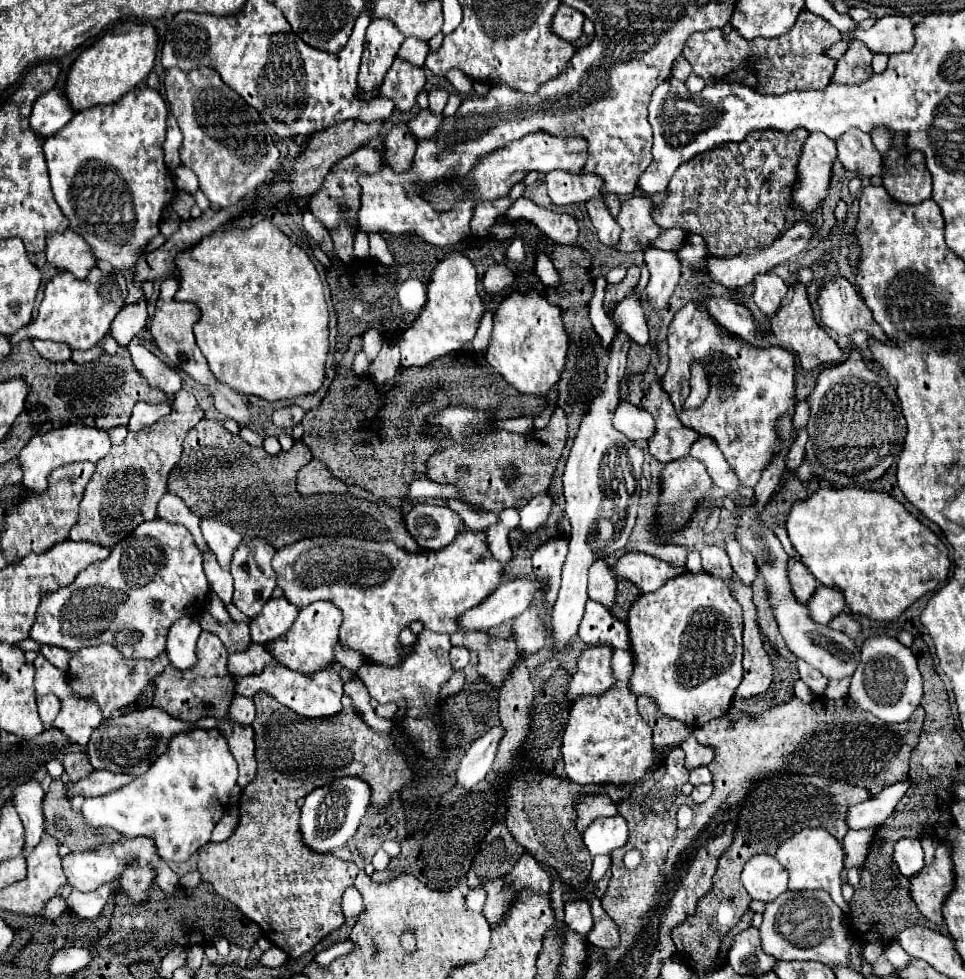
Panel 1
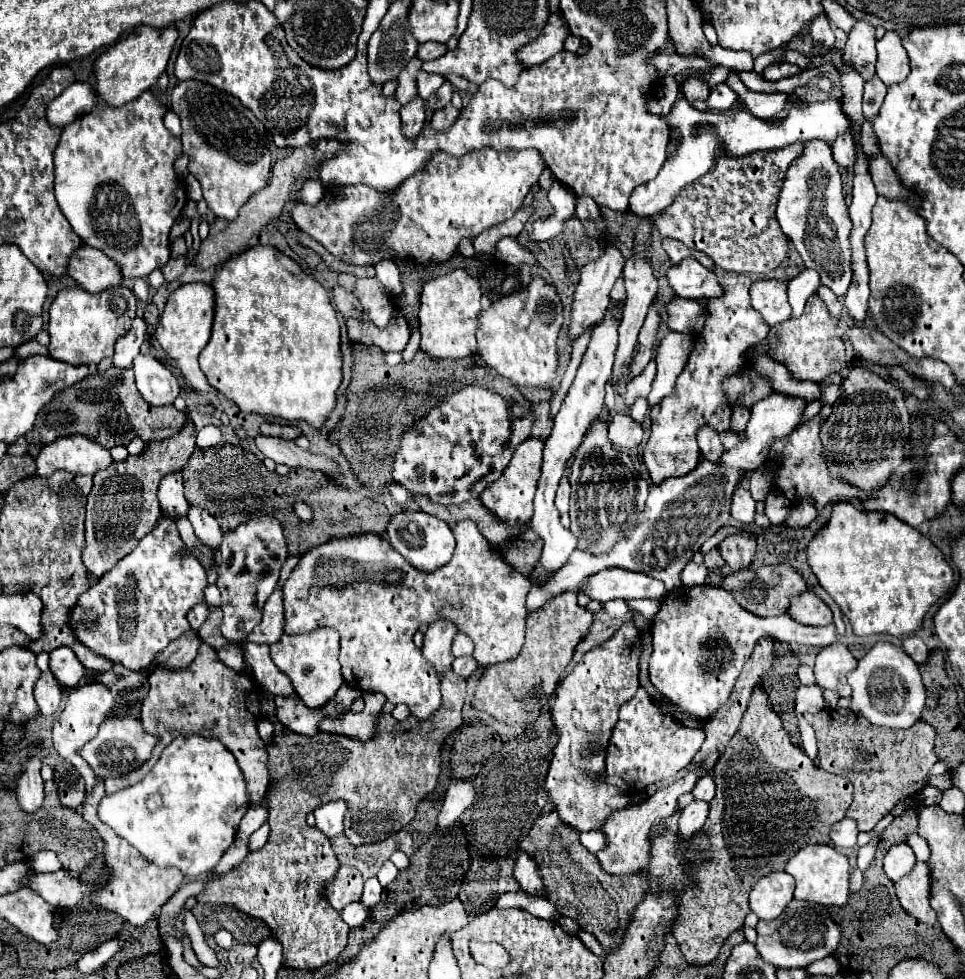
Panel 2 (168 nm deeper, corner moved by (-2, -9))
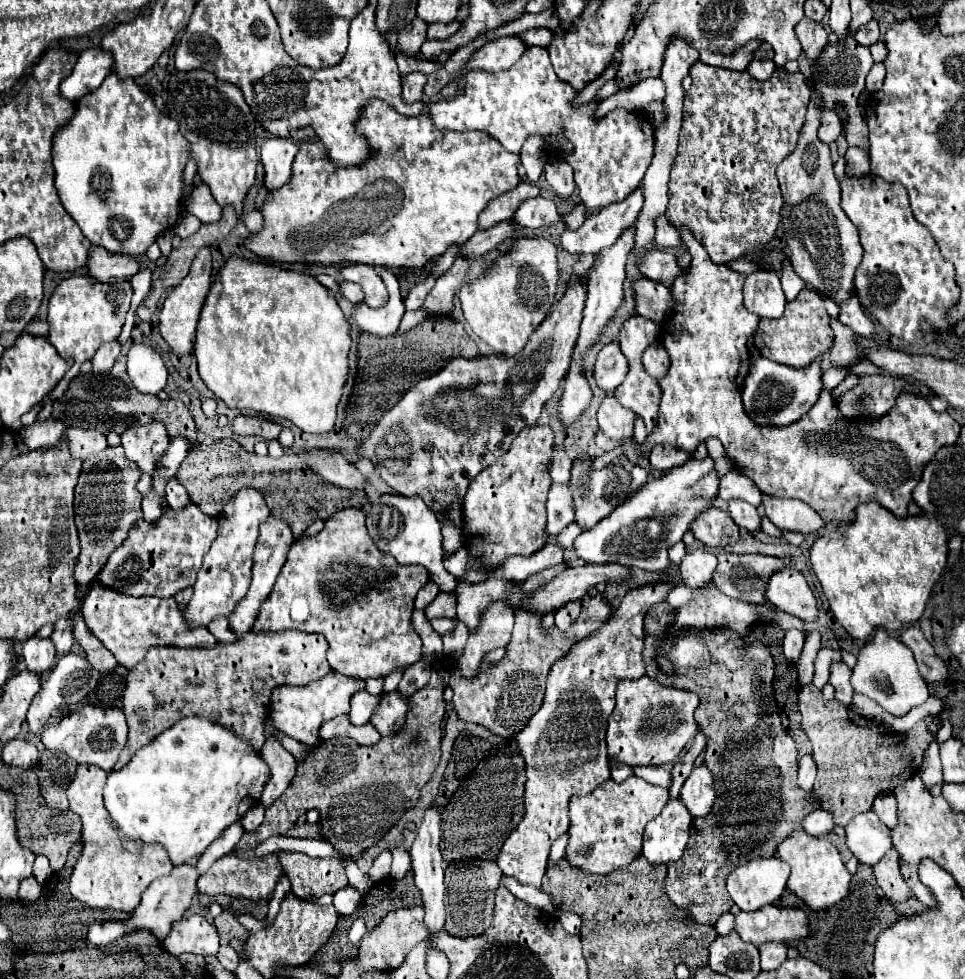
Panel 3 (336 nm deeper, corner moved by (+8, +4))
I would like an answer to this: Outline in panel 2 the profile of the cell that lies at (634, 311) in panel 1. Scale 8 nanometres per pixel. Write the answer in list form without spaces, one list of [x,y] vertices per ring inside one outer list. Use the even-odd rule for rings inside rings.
[[[637,399],[635,405],[633,405],[633,409],[631,409],[631,417],[635,421],[641,421],[641,425],[643,425],[645,423],[645,417],[647,417],[647,411],[649,411],[647,401],[645,399]]]

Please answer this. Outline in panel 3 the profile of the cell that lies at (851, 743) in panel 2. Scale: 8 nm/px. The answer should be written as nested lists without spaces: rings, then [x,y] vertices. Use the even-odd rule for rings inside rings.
[[[807,684],[799,692],[799,712],[803,716],[801,726],[813,744],[813,758],[817,762],[817,780],[813,792],[821,800],[821,808],[833,812],[837,826],[847,826],[857,814],[869,812],[873,800],[881,794],[893,792],[899,784],[915,776],[923,764],[927,746],[935,740],[925,722],[919,722],[905,740],[895,742],[893,734],[885,734],[891,744],[877,744],[861,736],[857,742],[857,720],[853,720],[851,708],[835,702],[825,702],[821,690]]]

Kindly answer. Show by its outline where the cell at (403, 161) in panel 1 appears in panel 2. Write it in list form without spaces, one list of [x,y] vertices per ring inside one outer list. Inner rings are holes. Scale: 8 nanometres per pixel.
[[[417,95],[415,101],[411,101],[411,103],[401,107],[401,123],[403,123],[401,129],[403,129],[403,135],[409,137],[409,139],[415,139],[421,133],[421,129],[425,125],[425,119],[427,119],[425,101]]]

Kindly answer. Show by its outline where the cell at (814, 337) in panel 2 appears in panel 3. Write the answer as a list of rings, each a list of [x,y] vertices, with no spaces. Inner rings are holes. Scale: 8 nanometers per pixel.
[[[803,288],[795,300],[787,302],[781,318],[761,318],[753,338],[763,358],[791,366],[791,368],[805,368],[819,354],[831,348],[833,330],[829,326],[829,314],[823,306],[821,296],[811,288]]]

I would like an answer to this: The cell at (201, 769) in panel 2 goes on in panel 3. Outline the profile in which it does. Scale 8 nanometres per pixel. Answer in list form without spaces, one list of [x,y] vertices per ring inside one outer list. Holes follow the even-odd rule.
[[[193,716],[175,722],[141,748],[127,766],[109,772],[103,788],[103,802],[111,820],[127,838],[145,844],[161,844],[175,866],[195,866],[201,852],[205,852],[227,826],[241,820],[243,814],[259,802],[265,778],[269,778],[269,768],[251,744],[219,724]]]

